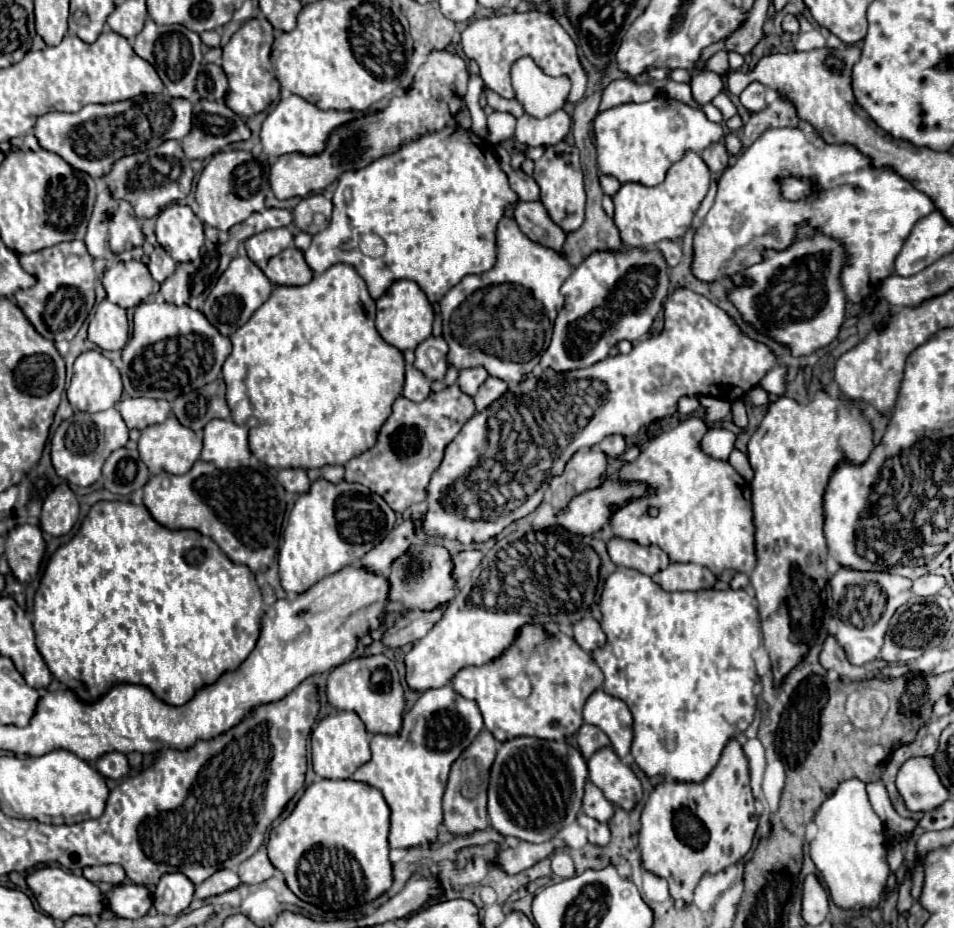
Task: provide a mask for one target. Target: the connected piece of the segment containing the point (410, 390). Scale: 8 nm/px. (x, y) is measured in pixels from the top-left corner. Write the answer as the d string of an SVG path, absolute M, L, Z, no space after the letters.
M408 367L402 395L414 403L420 403L422 399L426 399L430 395L430 381L418 369Z

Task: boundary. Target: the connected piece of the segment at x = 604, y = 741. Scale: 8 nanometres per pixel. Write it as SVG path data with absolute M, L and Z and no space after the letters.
M584 723L584 725L578 729L576 741L578 741L578 747L580 747L580 751L582 751L582 755L584 755L586 759L588 759L594 751L610 745L610 739L606 737L606 733L604 733L602 729L598 729L596 725L588 725L588 723Z

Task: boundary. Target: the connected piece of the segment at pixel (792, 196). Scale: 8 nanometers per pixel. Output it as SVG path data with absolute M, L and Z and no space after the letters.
M780 177L780 179L778 179L778 185L780 185L780 193L782 193L782 197L784 197L786 201L798 201L798 199L804 199L804 197L814 195L812 181L808 181L808 179Z

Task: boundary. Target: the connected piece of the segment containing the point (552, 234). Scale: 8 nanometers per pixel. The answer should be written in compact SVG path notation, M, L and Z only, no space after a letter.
M540 201L514 203L514 221L522 229L522 233L526 233L536 243L542 243L544 247L550 247L554 251L562 249L566 233L556 223L552 223Z

